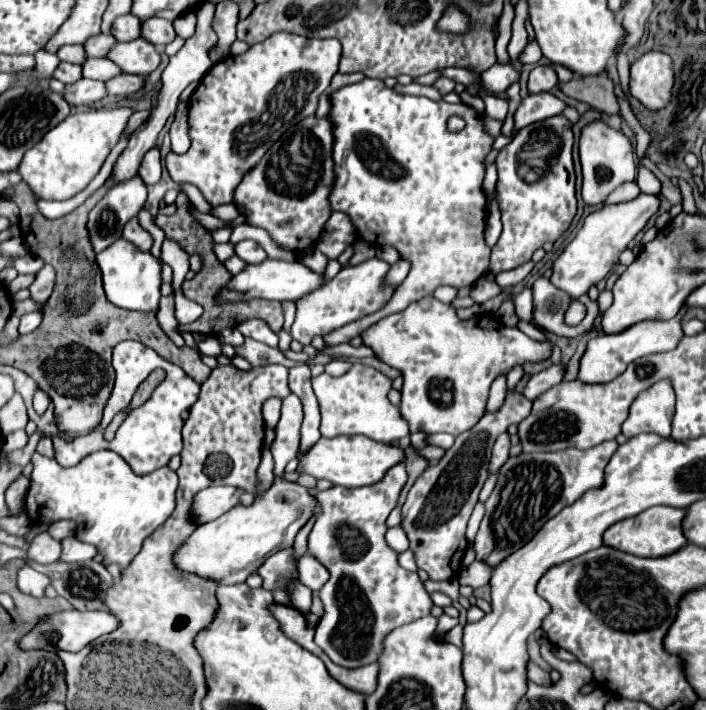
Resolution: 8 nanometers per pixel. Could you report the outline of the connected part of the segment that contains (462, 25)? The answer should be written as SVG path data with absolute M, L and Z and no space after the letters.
M451 6L443 14L443 20L439 20L439 30L459 34L459 32L467 32L467 24L469 24L469 18L459 8Z

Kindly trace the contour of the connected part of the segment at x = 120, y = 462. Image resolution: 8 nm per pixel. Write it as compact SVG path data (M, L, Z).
M99 450L95 454L89 454L71 468L63 468L55 460L35 454L31 484L25 498L25 512L33 524L53 524L63 518L75 520L79 524L79 540L95 544L103 556L103 564L119 564L121 568L127 568L127 564L141 550L143 540L175 510L175 490L177 474L167 466L147 476L137 476L131 472L129 464L111 450Z

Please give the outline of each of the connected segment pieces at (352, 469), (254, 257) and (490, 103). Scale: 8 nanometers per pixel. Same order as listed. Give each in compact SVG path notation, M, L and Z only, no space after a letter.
M335 436L321 438L319 444L315 444L311 452L307 452L307 460L303 460L301 464L301 472L307 472L315 478L325 478L337 486L359 488L383 480L385 472L399 462L405 462L405 452L395 444L381 444L365 436Z
M243 240L243 242L235 244L235 254L247 264L259 264L259 262L263 262L267 258L265 250L253 240Z
M485 96L483 100L485 100L485 114L489 118L503 122L507 116L507 102L501 98L493 98L493 96Z

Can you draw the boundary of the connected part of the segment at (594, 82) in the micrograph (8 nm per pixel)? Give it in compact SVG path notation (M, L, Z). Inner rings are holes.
M605 74L597 76L575 76L569 82L559 82L559 90L575 100L587 102L599 112L605 114L617 114L619 104L613 92L613 82Z

